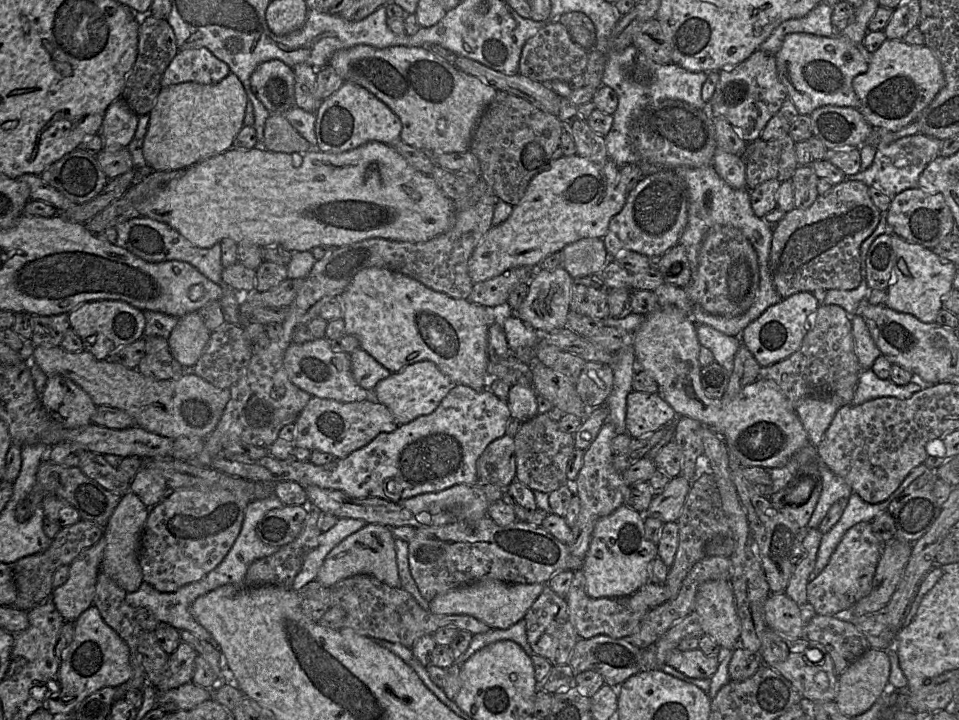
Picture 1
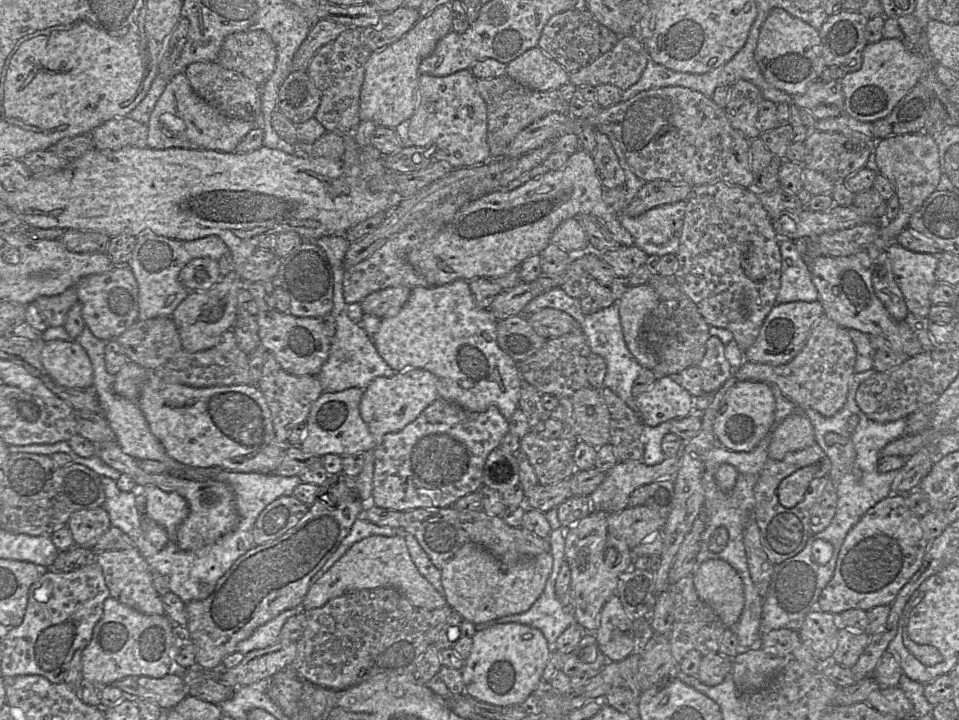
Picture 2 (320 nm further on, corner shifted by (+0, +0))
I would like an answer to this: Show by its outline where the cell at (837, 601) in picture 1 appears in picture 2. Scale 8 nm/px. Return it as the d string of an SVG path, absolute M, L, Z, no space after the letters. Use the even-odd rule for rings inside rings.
M891 494L867 510L848 532L839 551L833 576L819 596L817 609L839 615L849 609L867 612L876 606L890 606L902 587L920 568L930 543L924 537L920 518L908 508L906 495Z

